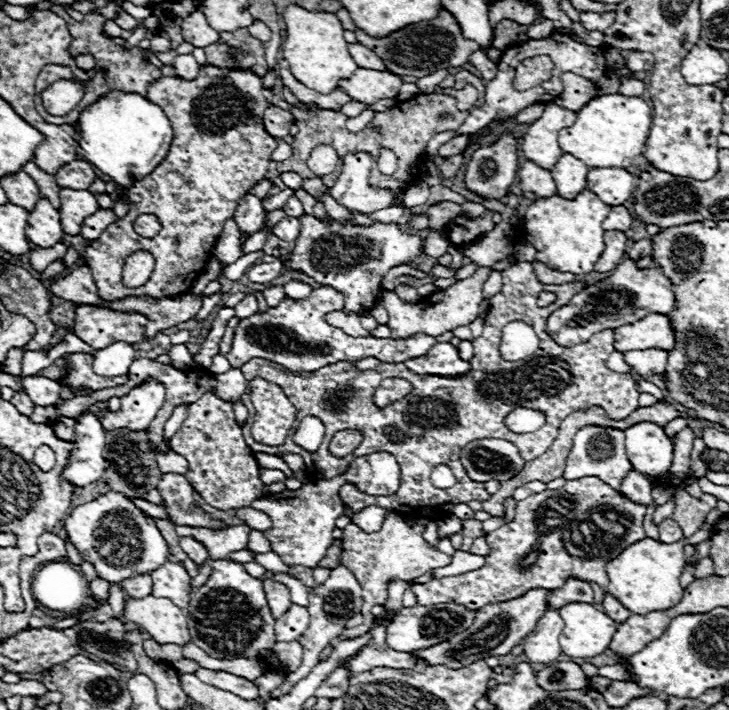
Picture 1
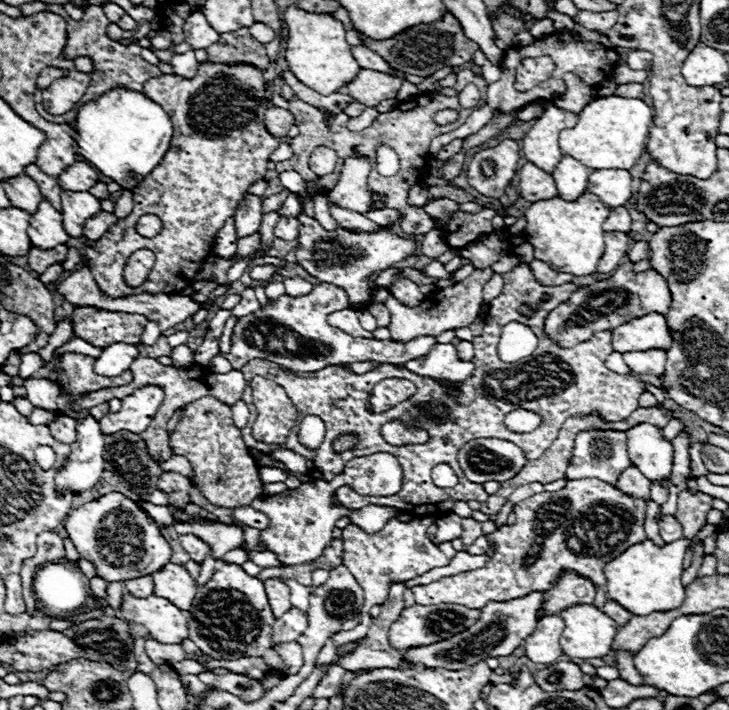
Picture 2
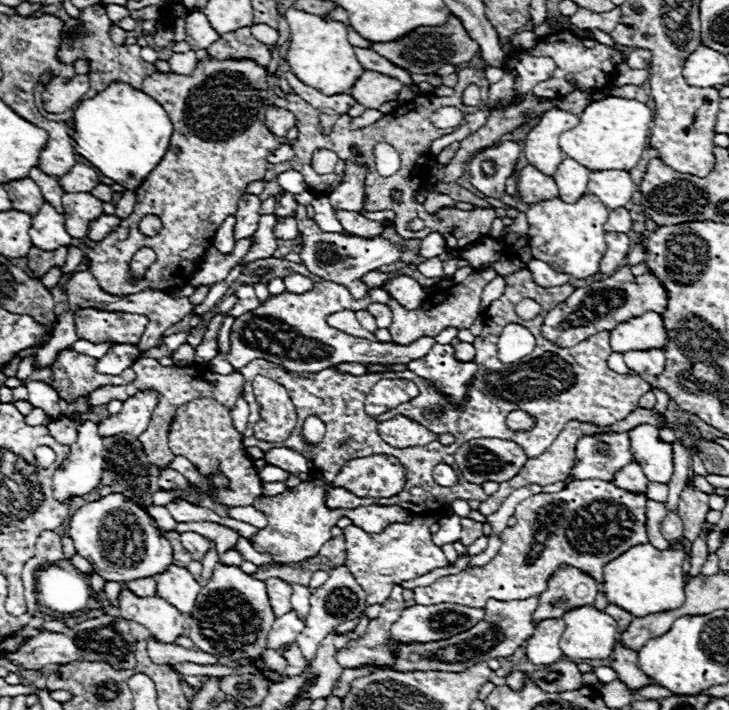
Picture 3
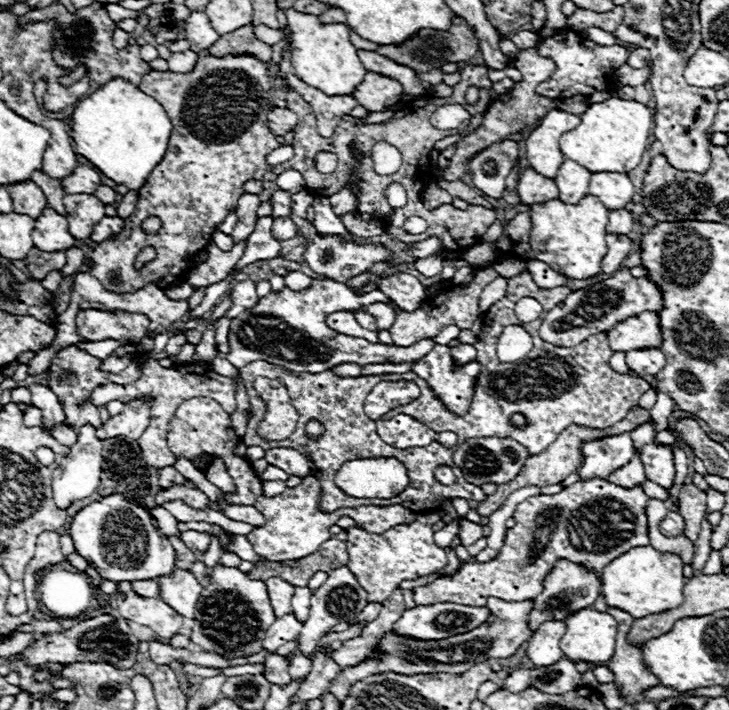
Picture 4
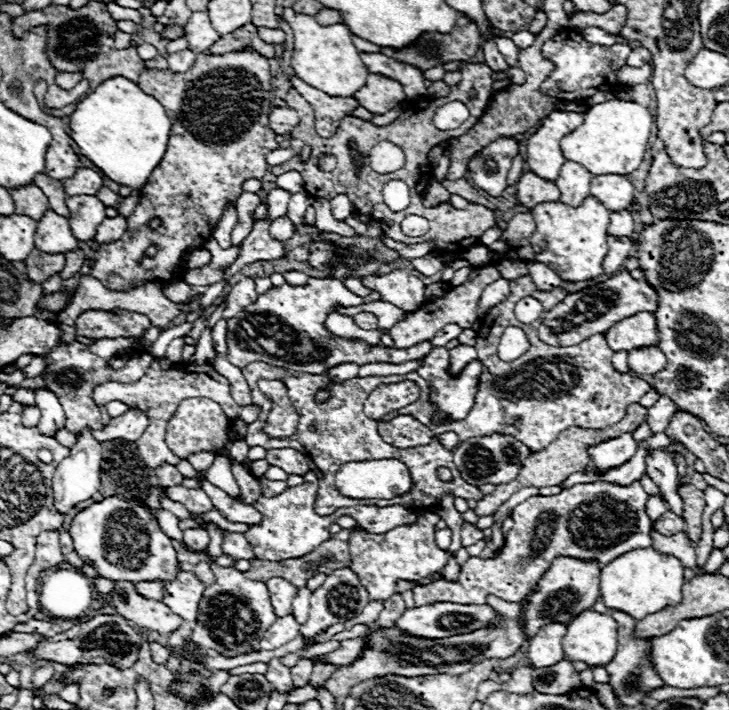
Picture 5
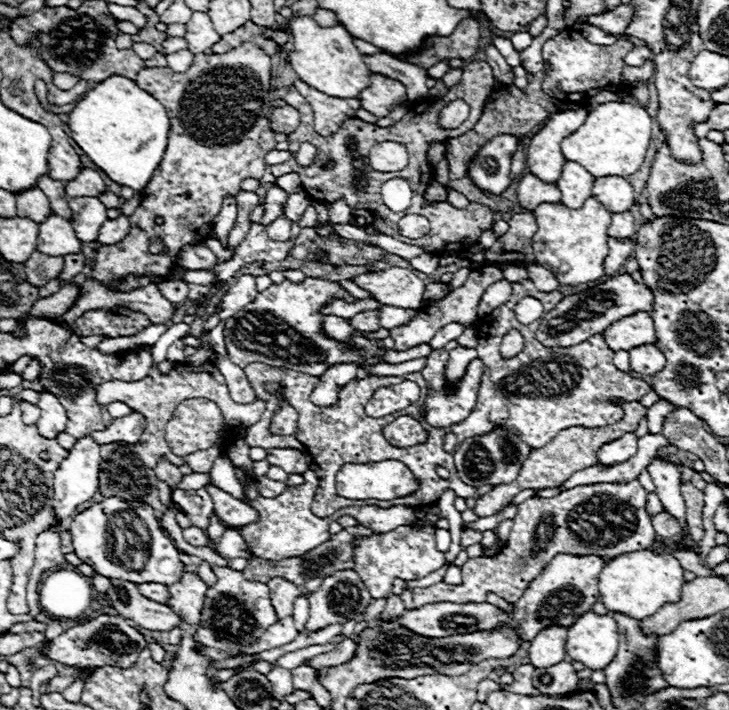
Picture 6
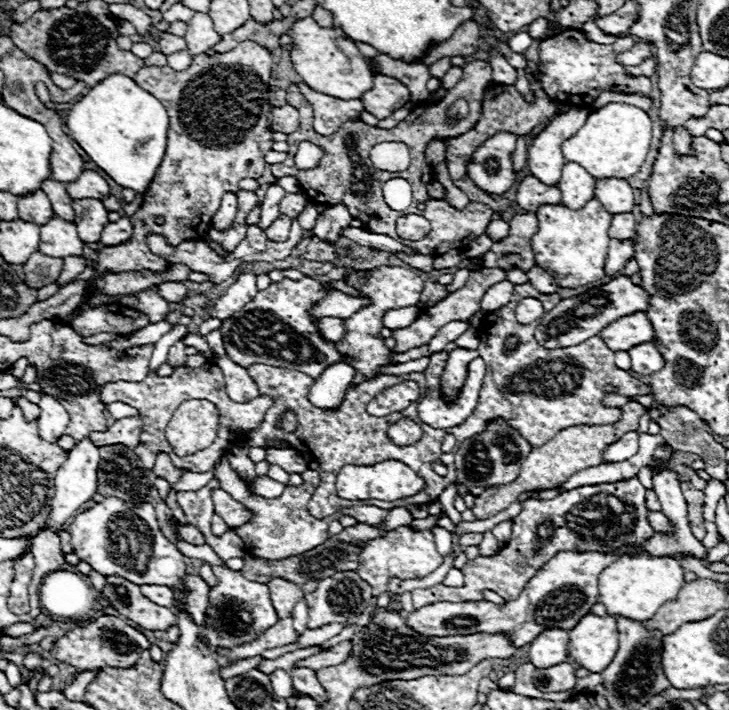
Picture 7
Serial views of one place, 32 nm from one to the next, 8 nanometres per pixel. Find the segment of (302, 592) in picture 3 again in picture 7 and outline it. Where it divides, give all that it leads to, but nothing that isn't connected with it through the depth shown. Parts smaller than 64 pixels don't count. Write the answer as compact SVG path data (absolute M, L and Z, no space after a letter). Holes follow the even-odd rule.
M302 600L296 602L296 608L294 608L294 614L292 614L292 622L294 622L294 628L298 634L302 634L306 630L306 622L308 622L308 606Z

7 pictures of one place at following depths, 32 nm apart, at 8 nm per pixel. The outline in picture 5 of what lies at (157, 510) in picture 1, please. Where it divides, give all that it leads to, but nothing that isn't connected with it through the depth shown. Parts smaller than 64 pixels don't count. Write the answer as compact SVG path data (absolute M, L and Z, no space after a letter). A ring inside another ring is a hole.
M158 510L158 512L154 512L154 516L156 516L156 520L160 522L160 530L162 530L166 536L176 538L176 540L182 542L182 530L178 528L178 518L176 518L172 512L168 512L168 510Z

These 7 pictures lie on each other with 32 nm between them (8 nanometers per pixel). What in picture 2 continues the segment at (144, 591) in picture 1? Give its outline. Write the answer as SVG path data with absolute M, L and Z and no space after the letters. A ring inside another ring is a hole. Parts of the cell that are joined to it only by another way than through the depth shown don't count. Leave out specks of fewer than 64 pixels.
M150 576L124 580L124 588L126 588L128 594L132 594L136 598L144 598L144 596L152 596L154 594L154 582L152 582Z

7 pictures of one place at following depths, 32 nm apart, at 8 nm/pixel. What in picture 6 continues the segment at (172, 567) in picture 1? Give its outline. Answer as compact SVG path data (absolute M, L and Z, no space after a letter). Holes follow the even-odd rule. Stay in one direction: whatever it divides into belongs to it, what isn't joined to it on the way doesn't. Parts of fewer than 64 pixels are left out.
M184 572L178 582L174 582L174 584L168 586L168 592L170 592L168 604L170 604L170 608L172 608L178 616L182 616L186 622L198 624L206 588L208 588L208 586L206 586L196 574Z

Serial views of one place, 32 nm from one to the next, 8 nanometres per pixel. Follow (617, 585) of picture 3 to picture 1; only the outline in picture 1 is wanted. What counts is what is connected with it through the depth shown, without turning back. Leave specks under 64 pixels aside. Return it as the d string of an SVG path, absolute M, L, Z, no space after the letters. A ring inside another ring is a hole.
M704 523L690 538L684 538L682 542L676 544L662 544L654 538L642 538L634 544L630 544L620 556L610 560L606 564L606 574L608 574L608 592L624 604L632 614L648 614L654 610L666 610L672 608L680 602L684 588L680 586L680 574L684 570L684 554L682 546L687 544L697 545L710 537L713 525Z

